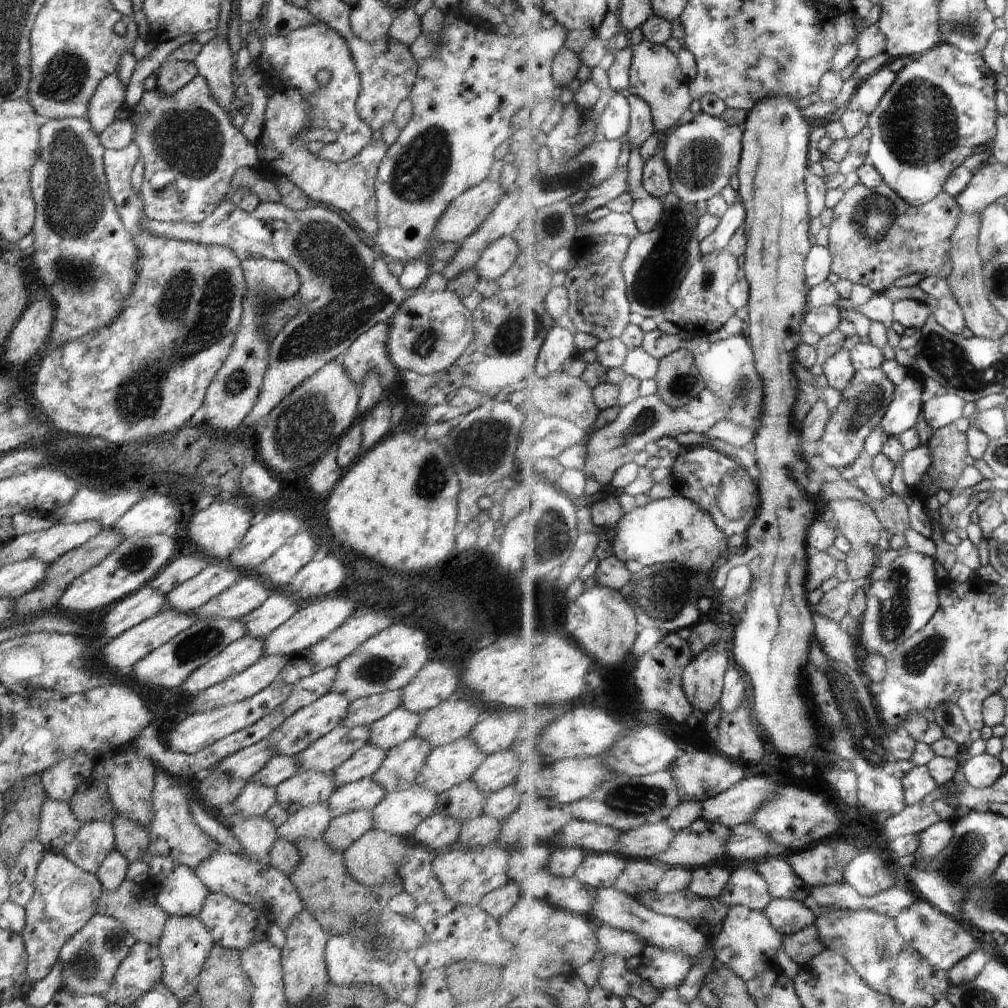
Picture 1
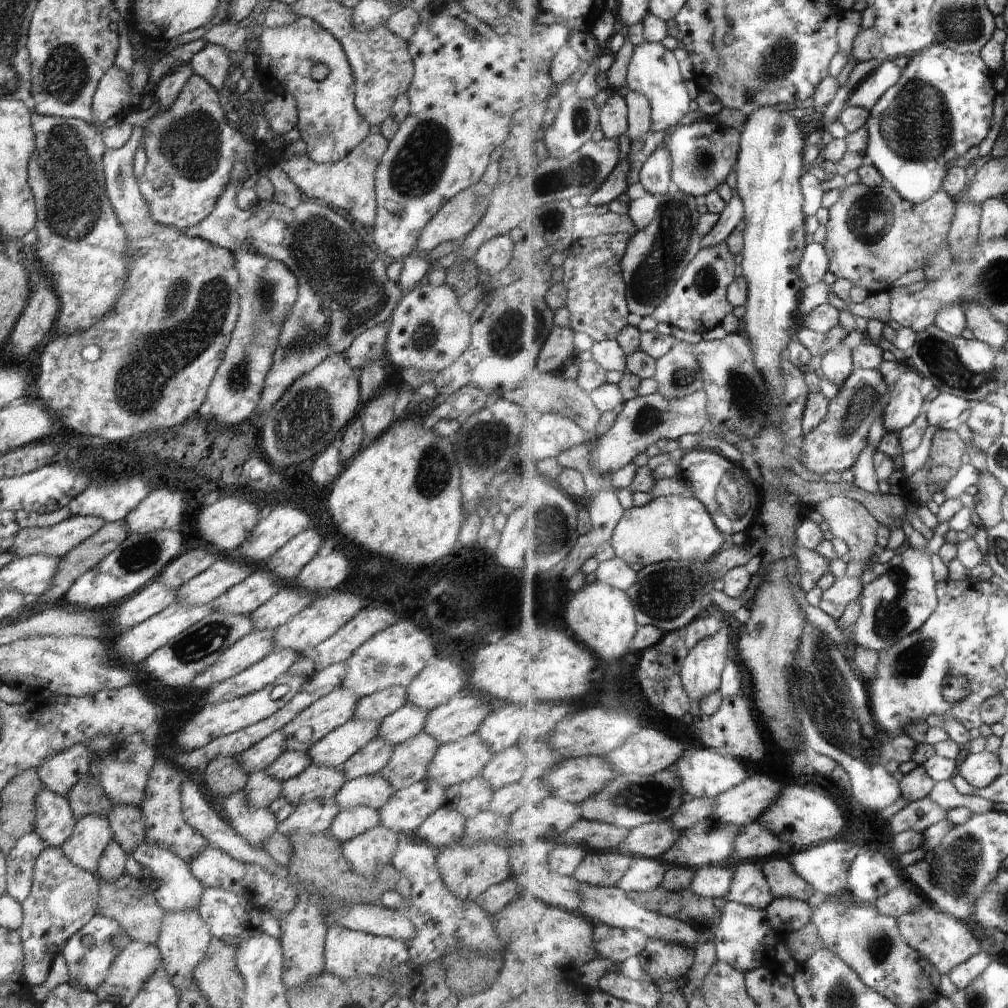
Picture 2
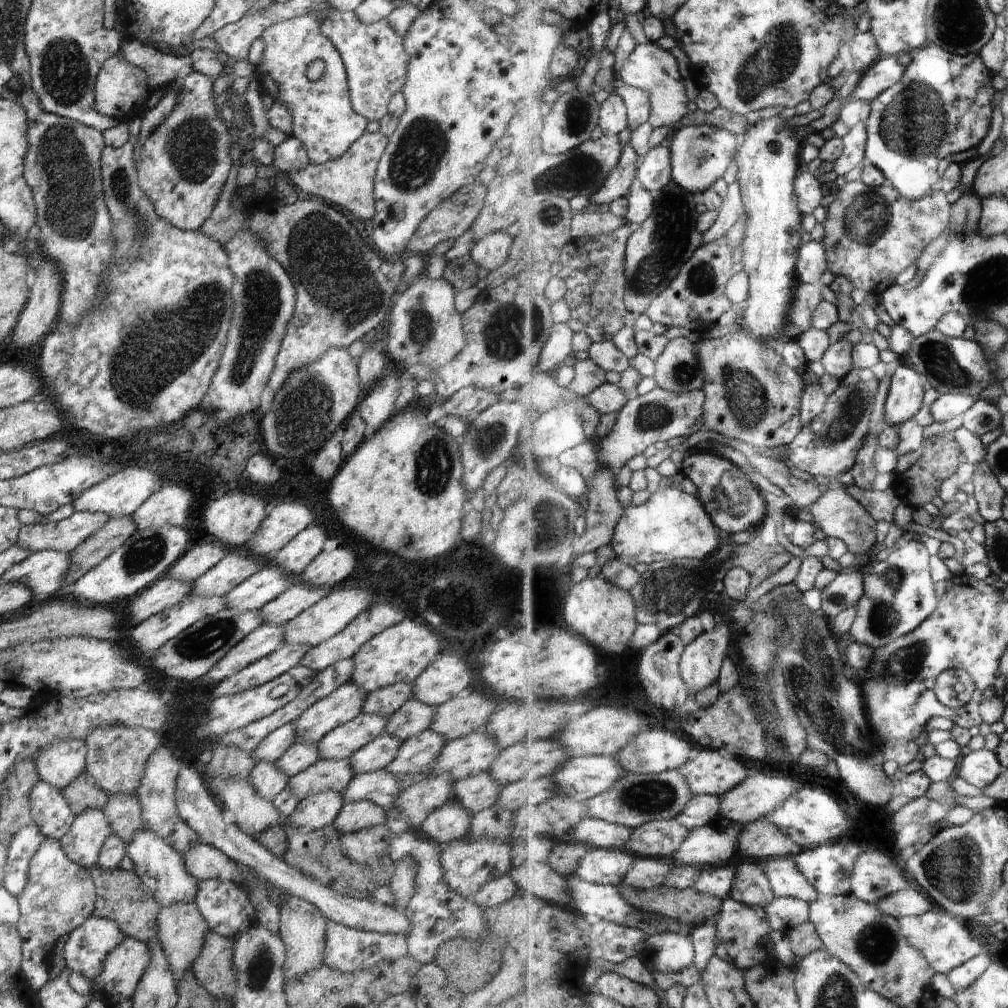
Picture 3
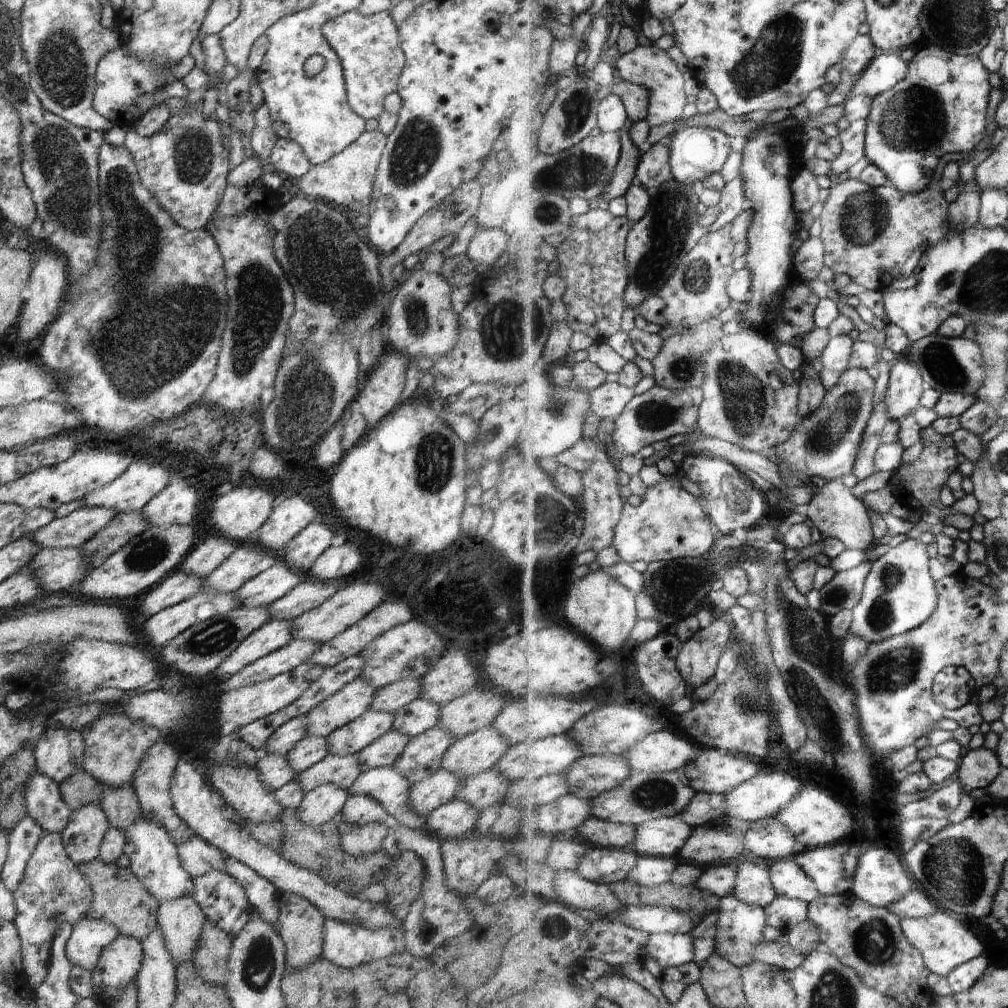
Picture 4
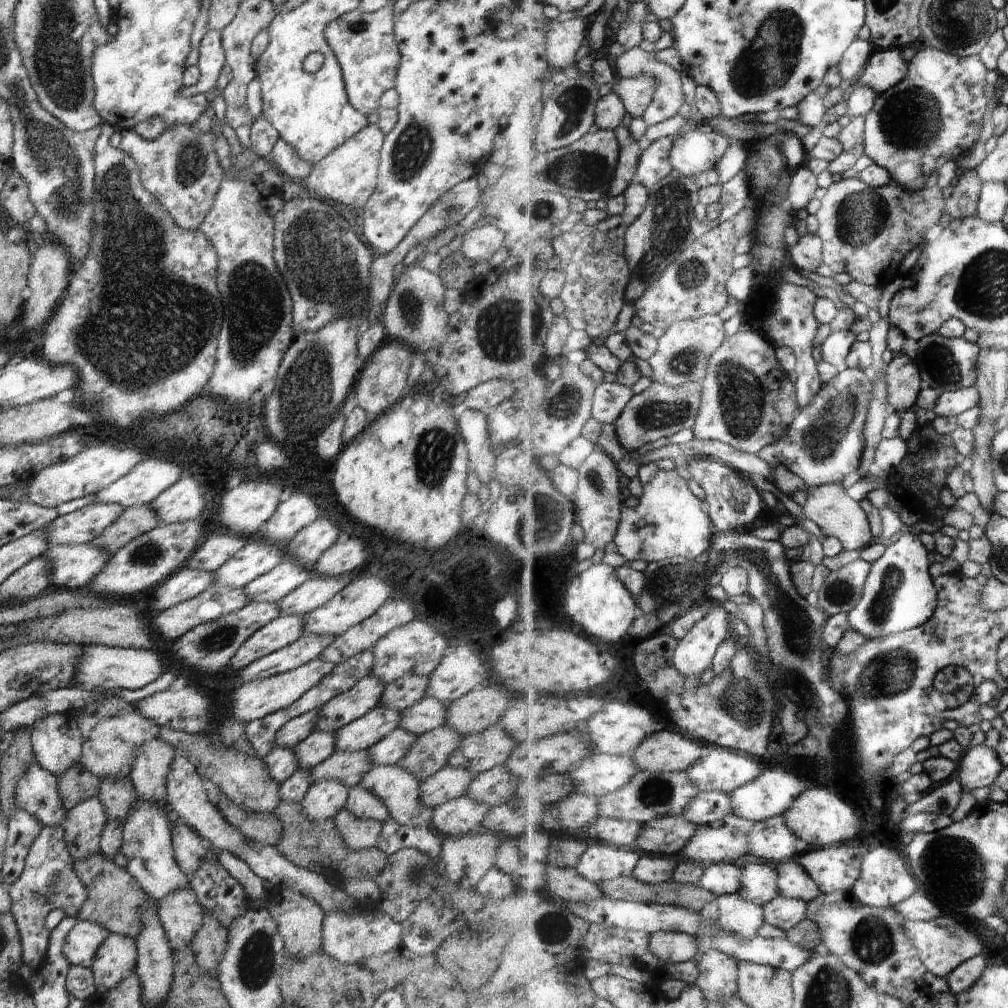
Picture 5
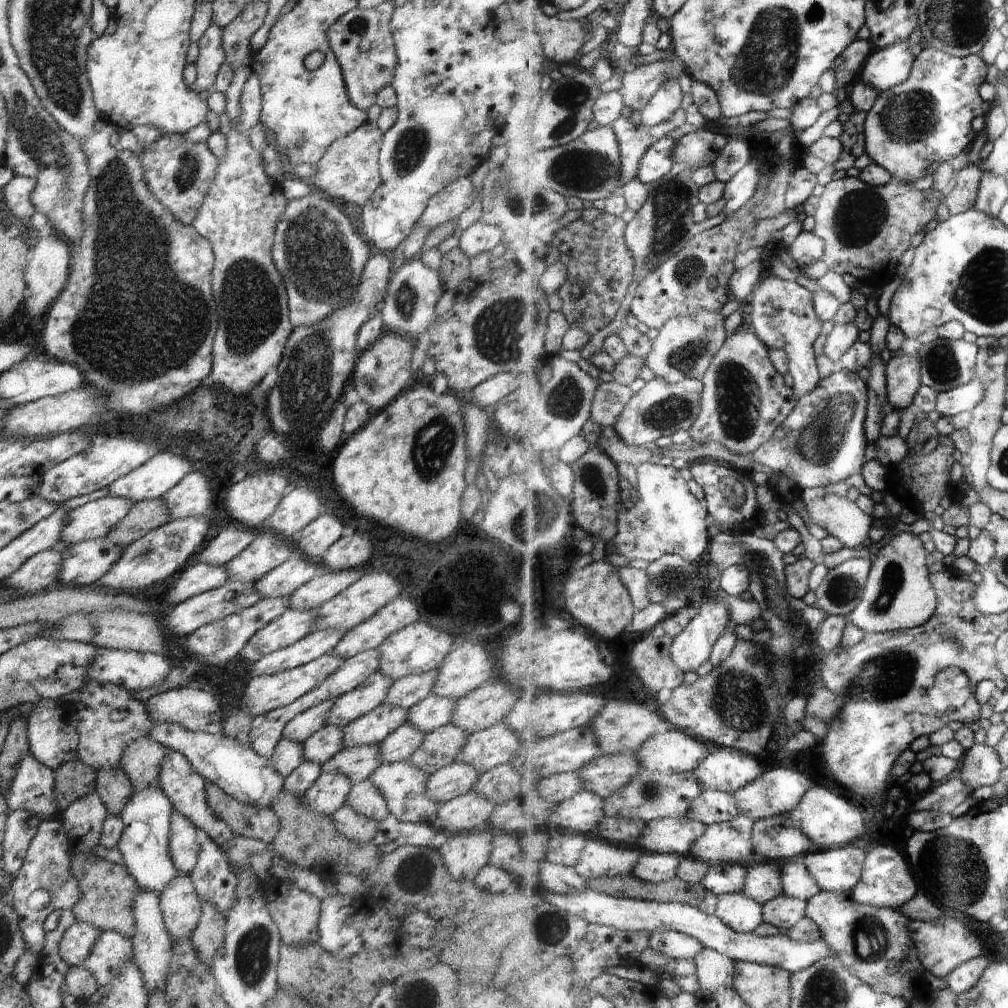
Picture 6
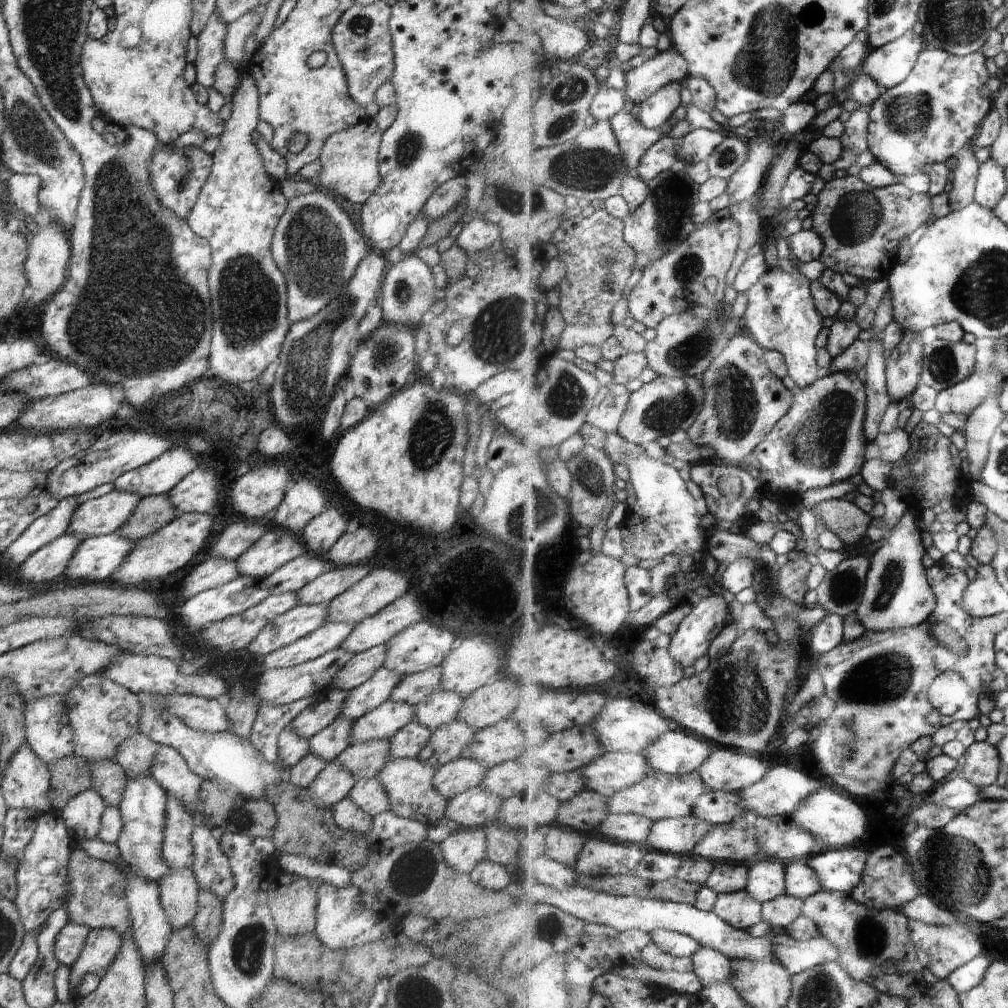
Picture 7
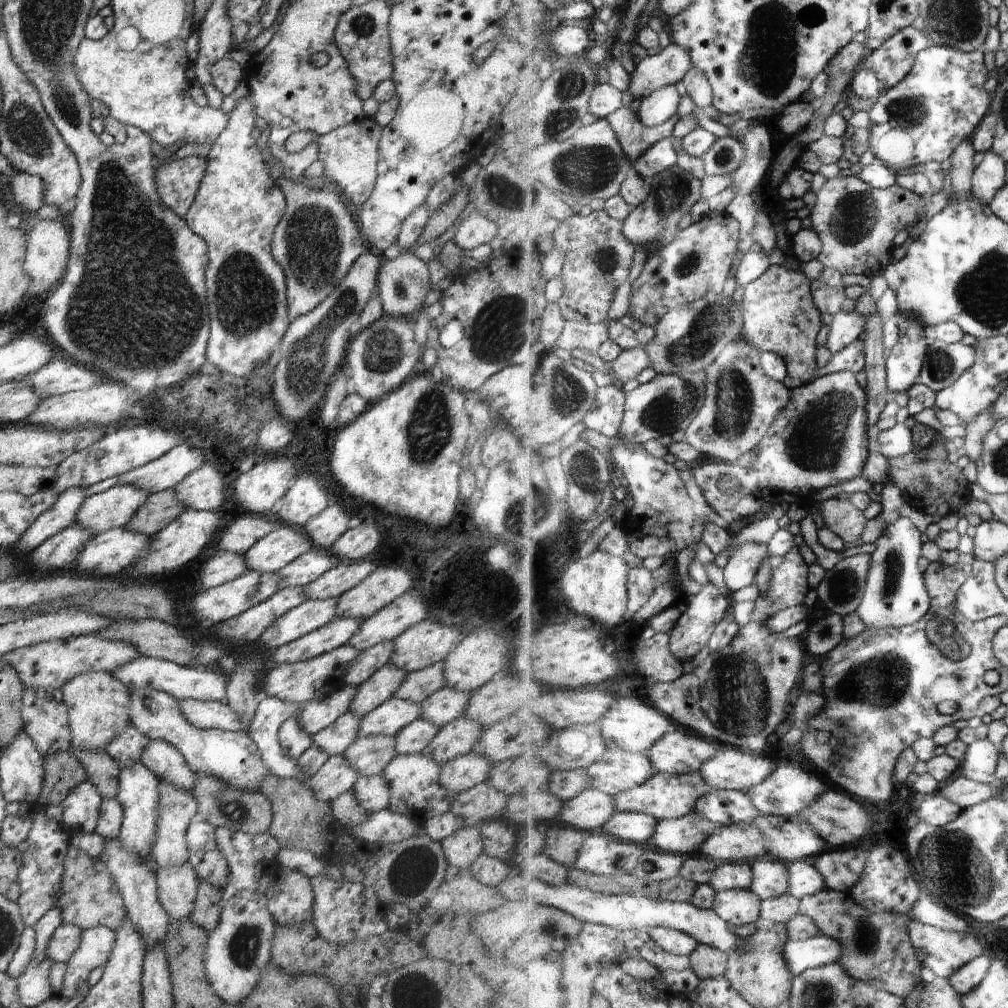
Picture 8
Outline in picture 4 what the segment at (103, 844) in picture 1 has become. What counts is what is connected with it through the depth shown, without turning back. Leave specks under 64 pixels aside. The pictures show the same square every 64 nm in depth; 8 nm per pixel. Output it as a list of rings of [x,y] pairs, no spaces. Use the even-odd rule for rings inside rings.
[[[89,804],[75,810],[61,832],[70,860],[82,864],[98,859],[102,839],[109,828],[109,820],[100,805]]]

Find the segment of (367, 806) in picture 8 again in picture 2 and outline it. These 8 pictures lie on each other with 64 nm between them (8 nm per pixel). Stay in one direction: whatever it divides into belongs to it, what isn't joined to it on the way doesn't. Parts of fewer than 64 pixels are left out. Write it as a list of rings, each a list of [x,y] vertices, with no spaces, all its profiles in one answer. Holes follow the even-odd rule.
[[[360,805],[341,810],[334,817],[329,829],[332,836],[342,844],[371,828],[380,826],[380,821],[377,810]]]

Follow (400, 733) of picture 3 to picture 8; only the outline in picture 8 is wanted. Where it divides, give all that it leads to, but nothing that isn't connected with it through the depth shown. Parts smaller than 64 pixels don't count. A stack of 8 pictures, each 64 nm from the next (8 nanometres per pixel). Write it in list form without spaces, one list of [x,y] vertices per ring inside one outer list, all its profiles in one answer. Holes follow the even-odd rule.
[[[443,687],[420,703],[420,717],[439,728],[456,718],[463,717],[470,692]]]

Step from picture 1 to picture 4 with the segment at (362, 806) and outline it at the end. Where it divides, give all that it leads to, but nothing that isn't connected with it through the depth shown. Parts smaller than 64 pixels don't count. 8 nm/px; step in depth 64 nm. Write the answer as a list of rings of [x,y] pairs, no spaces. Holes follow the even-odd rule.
[[[392,767],[362,770],[347,791],[350,795],[370,796],[406,827],[425,830],[425,820],[409,808],[408,779]]]

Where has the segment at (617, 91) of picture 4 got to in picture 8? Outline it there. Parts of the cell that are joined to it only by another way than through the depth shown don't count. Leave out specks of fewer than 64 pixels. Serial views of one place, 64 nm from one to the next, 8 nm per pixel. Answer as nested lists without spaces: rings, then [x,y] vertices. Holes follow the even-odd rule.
[[[671,43],[661,53],[642,59],[631,73],[631,92],[644,100],[658,89],[684,80],[692,68],[692,56],[683,46]]]

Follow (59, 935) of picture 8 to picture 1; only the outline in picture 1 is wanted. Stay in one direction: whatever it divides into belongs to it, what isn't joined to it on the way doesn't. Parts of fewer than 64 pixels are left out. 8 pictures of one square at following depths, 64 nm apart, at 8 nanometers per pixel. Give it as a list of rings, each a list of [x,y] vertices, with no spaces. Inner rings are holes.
[[[96,913],[62,948],[59,954],[61,966],[60,989],[69,995],[103,996],[110,988],[116,971],[138,941],[115,918]]]

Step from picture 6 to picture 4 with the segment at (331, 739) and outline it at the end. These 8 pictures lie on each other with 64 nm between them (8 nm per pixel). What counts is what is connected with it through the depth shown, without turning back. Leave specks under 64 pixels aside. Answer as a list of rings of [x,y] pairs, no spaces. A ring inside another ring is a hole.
[[[304,736],[285,754],[285,759],[295,774],[300,774],[320,762],[327,754],[325,737]]]

